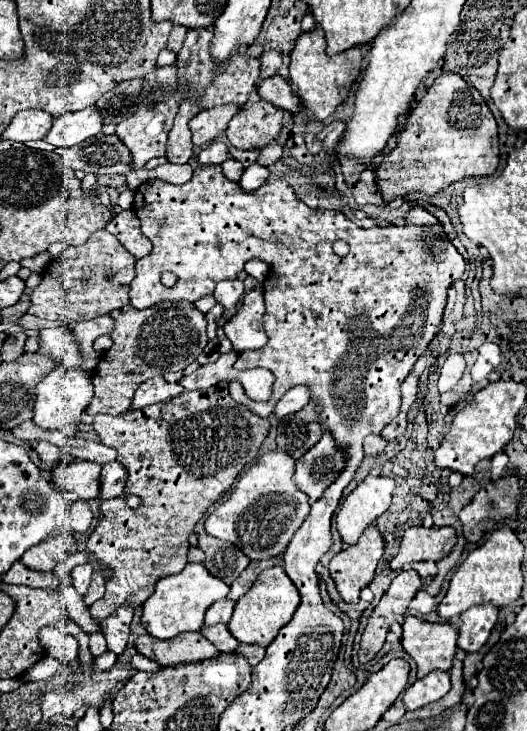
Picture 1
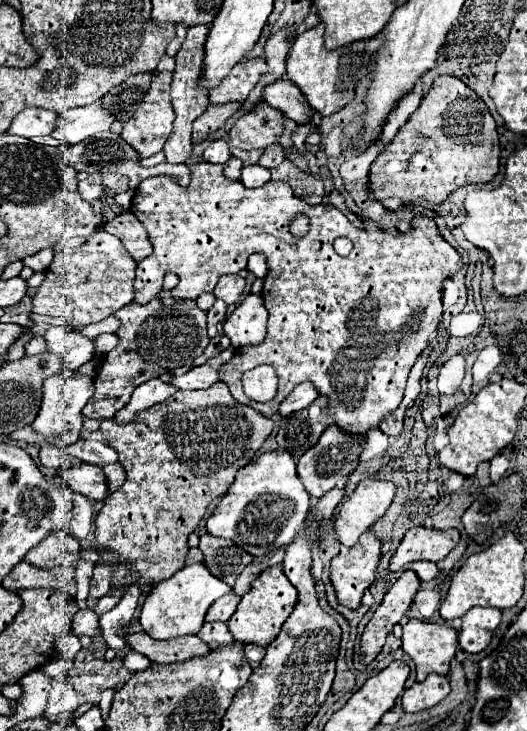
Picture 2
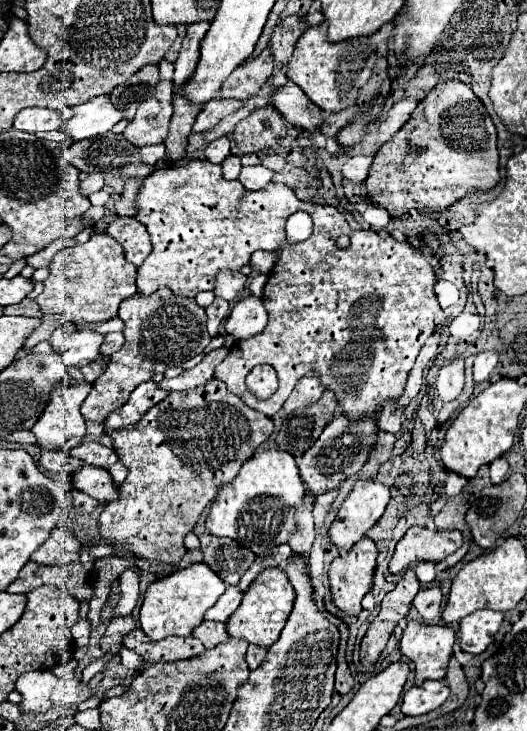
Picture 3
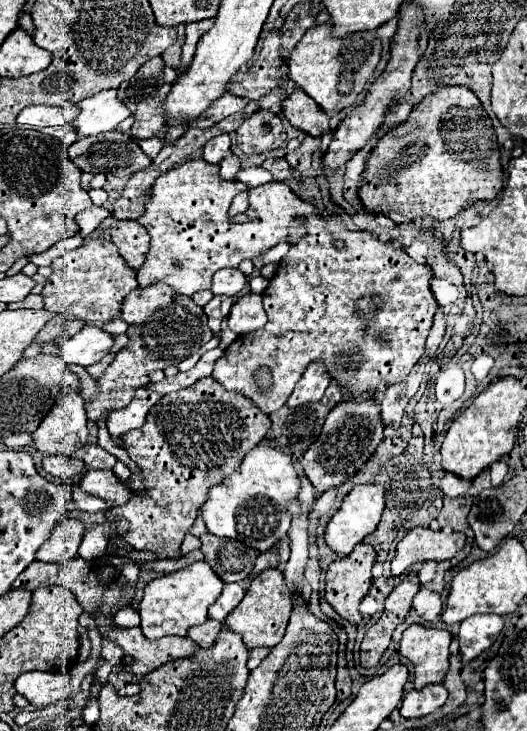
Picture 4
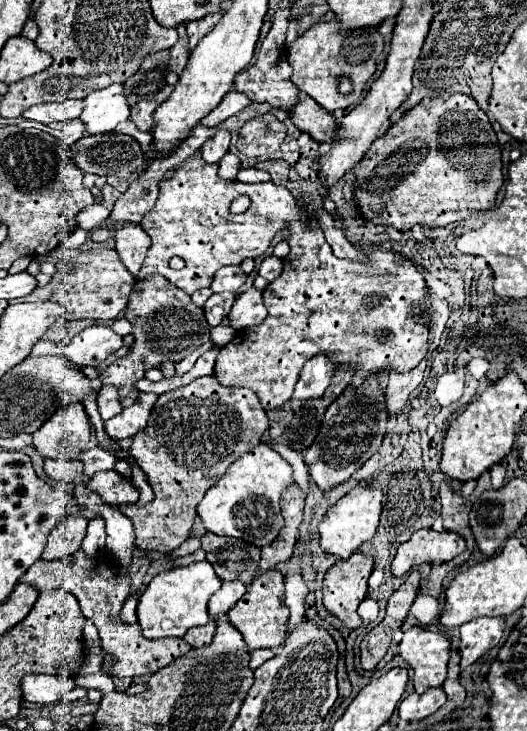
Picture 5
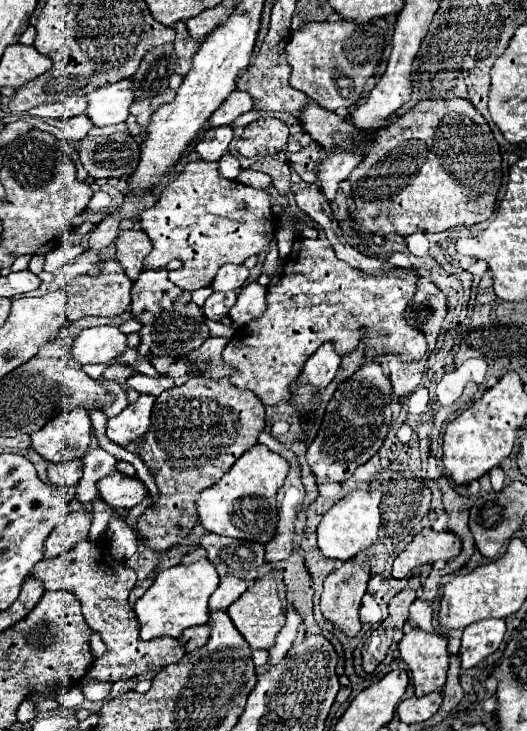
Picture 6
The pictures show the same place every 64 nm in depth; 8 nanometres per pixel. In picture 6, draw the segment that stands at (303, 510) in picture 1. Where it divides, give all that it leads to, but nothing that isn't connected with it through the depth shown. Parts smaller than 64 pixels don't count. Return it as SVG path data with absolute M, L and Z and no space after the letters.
M256 444L246 450L234 466L214 486L206 488L198 498L200 524L214 534L242 538L258 544L266 544L274 538L278 516L276 516L276 492L284 484L290 472L290 464L268 450L264 444Z

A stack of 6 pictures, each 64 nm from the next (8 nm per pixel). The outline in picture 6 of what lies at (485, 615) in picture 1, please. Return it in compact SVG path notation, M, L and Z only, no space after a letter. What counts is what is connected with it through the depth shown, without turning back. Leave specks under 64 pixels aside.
M480 620L472 622L462 632L460 662L462 668L472 668L488 654L496 652L506 632L504 620Z

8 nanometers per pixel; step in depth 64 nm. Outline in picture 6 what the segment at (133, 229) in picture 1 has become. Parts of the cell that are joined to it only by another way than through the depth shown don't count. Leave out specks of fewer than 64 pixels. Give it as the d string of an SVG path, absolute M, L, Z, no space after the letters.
M122 230L116 238L116 258L132 280L138 280L142 272L142 260L150 252L150 240L142 230Z

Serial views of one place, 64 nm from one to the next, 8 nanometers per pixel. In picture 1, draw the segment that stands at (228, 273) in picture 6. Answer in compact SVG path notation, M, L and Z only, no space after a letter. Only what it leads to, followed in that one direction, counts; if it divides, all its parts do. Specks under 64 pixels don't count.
M232 280L232 282L220 282L216 284L216 290L214 290L214 298L218 304L222 304L226 310L232 310L236 308L240 296L244 292L244 284L240 280Z

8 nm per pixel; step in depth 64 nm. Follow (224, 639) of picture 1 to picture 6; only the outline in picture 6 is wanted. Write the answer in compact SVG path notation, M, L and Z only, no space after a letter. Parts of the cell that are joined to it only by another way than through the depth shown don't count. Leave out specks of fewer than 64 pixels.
M202 624L202 626L194 626L194 628L188 628L182 638L178 638L182 642L182 646L186 648L186 652L190 650L196 650L196 648L202 648L210 638L210 624Z

